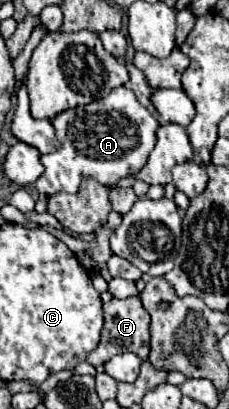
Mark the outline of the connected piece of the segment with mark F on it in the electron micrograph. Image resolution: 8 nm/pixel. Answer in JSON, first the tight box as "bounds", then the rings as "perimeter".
{"bounds":[88,296,150,368],"perimeter":[[[132,296],[126,300],[112,298],[112,300],[104,302],[102,340],[100,340],[98,348],[88,356],[88,362],[98,368],[98,366],[104,366],[112,356],[122,354],[122,352],[138,354],[142,360],[148,358],[148,354],[150,354],[150,332],[148,332],[148,328],[150,328],[150,314],[144,310],[138,296]]]}

